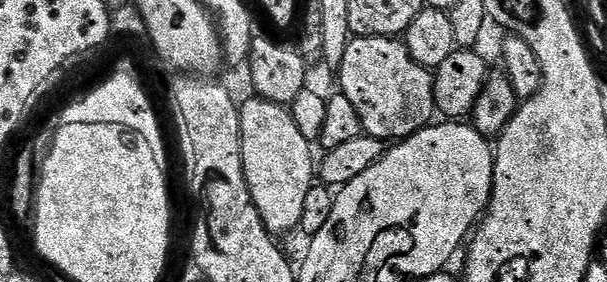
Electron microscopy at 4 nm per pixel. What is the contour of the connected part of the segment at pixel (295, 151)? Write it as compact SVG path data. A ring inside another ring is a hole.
M252 98L240 105L243 170L251 198L270 234L296 229L303 218L307 190L315 186L315 156L311 141L295 126L292 111L284 104Z

